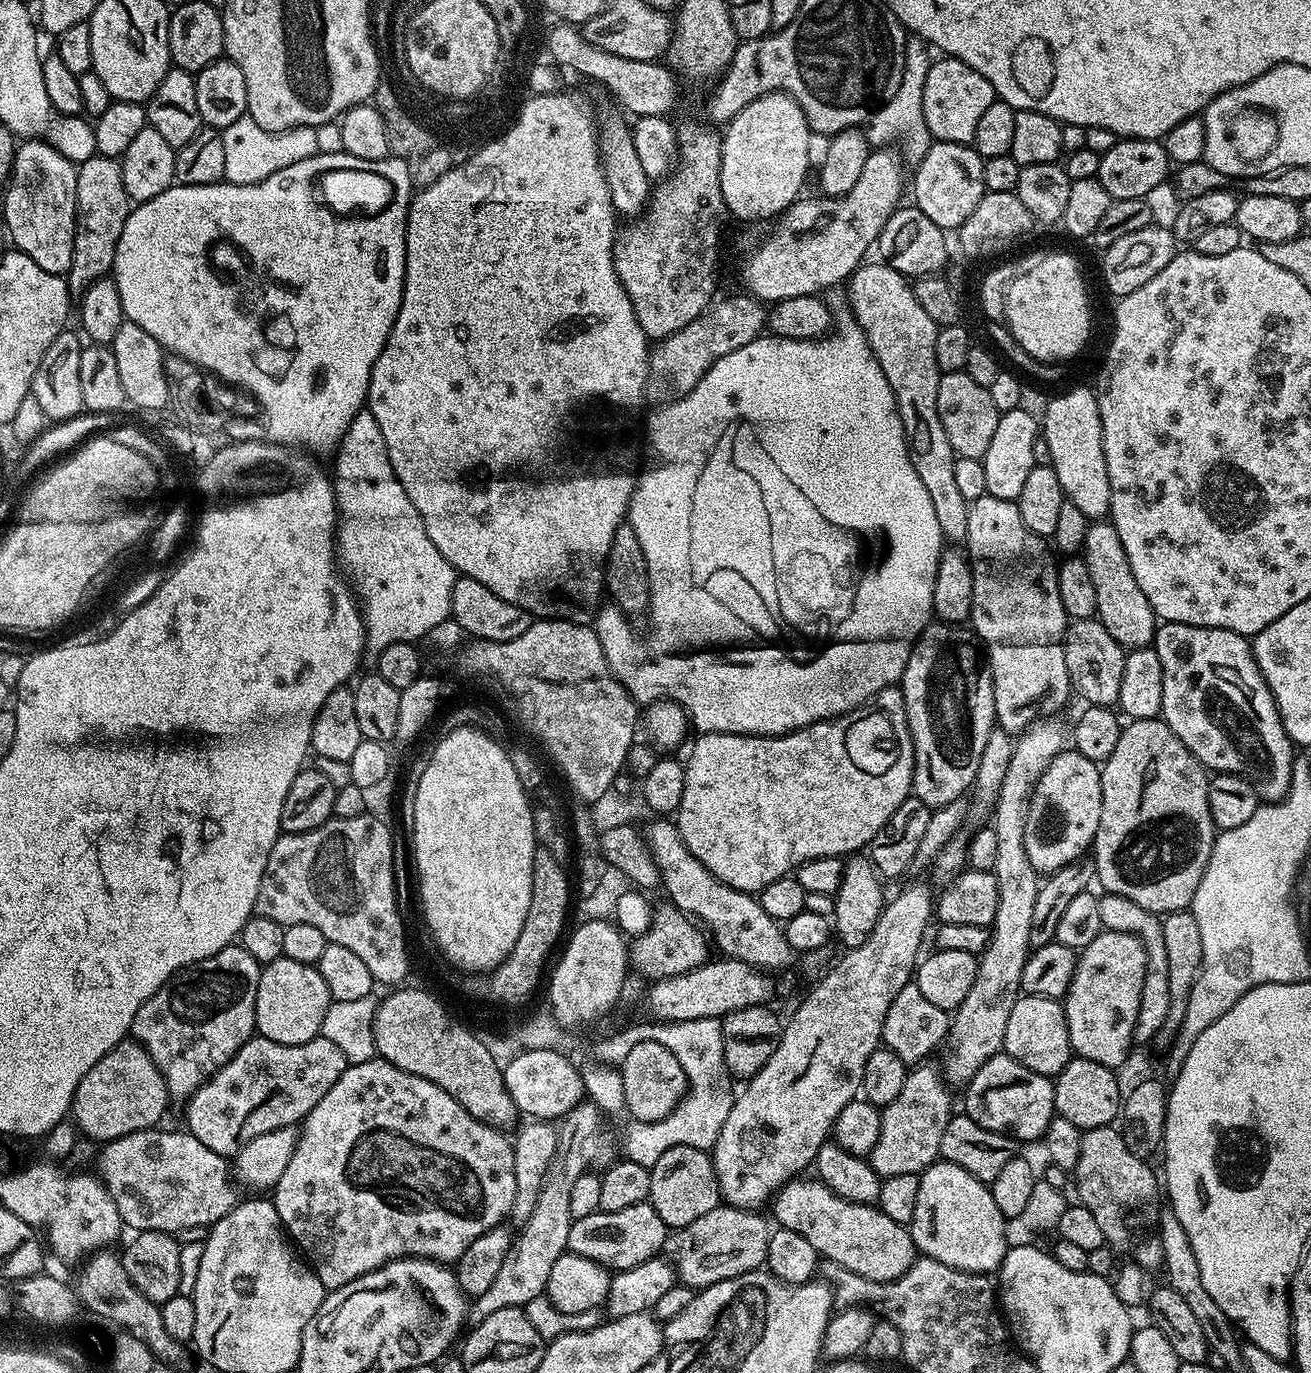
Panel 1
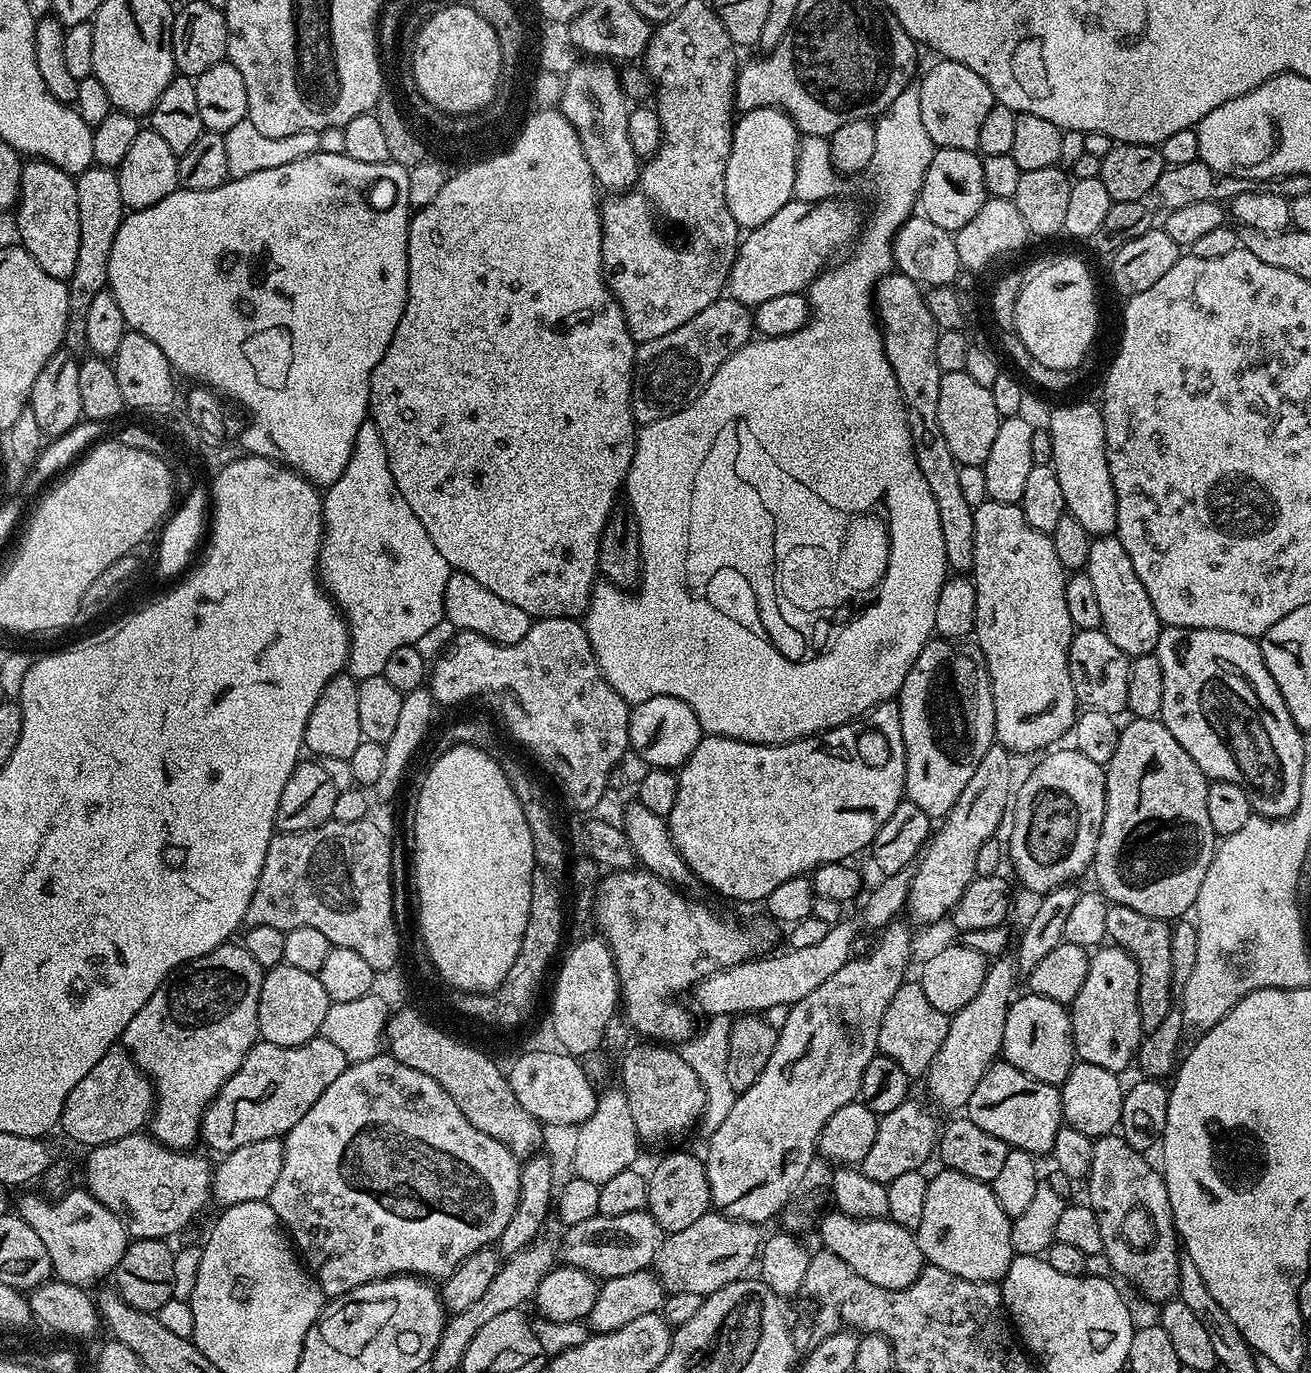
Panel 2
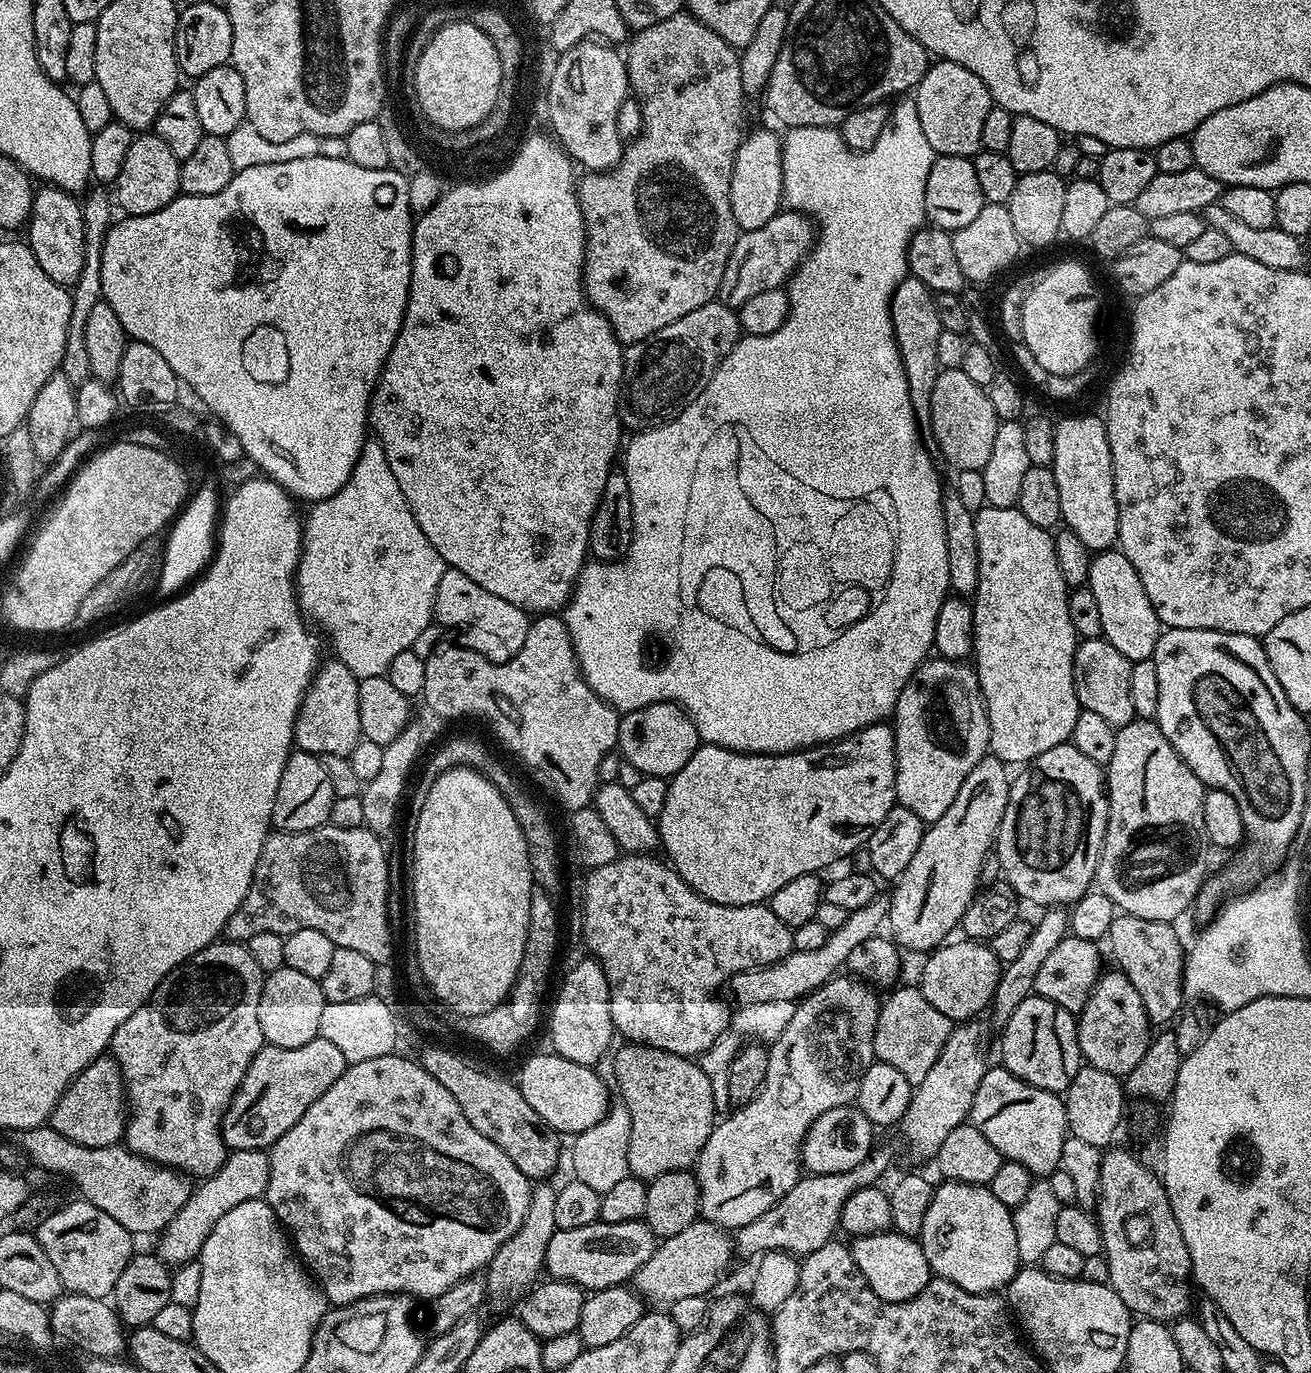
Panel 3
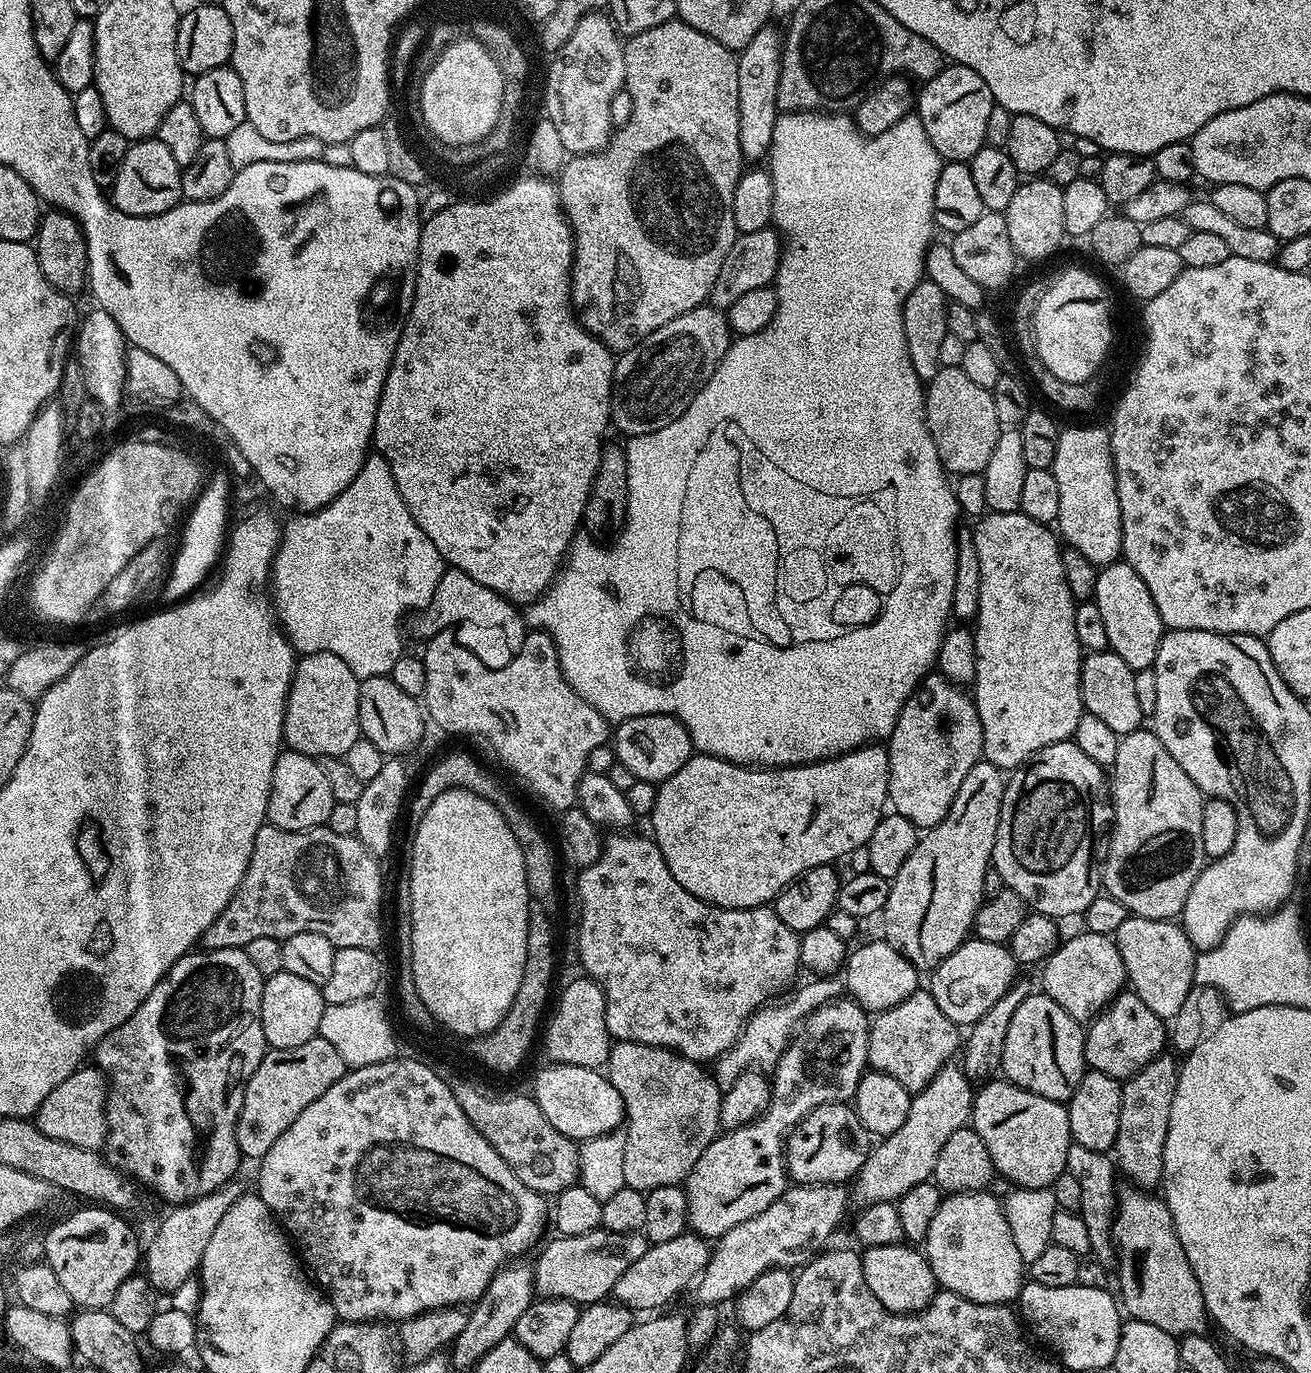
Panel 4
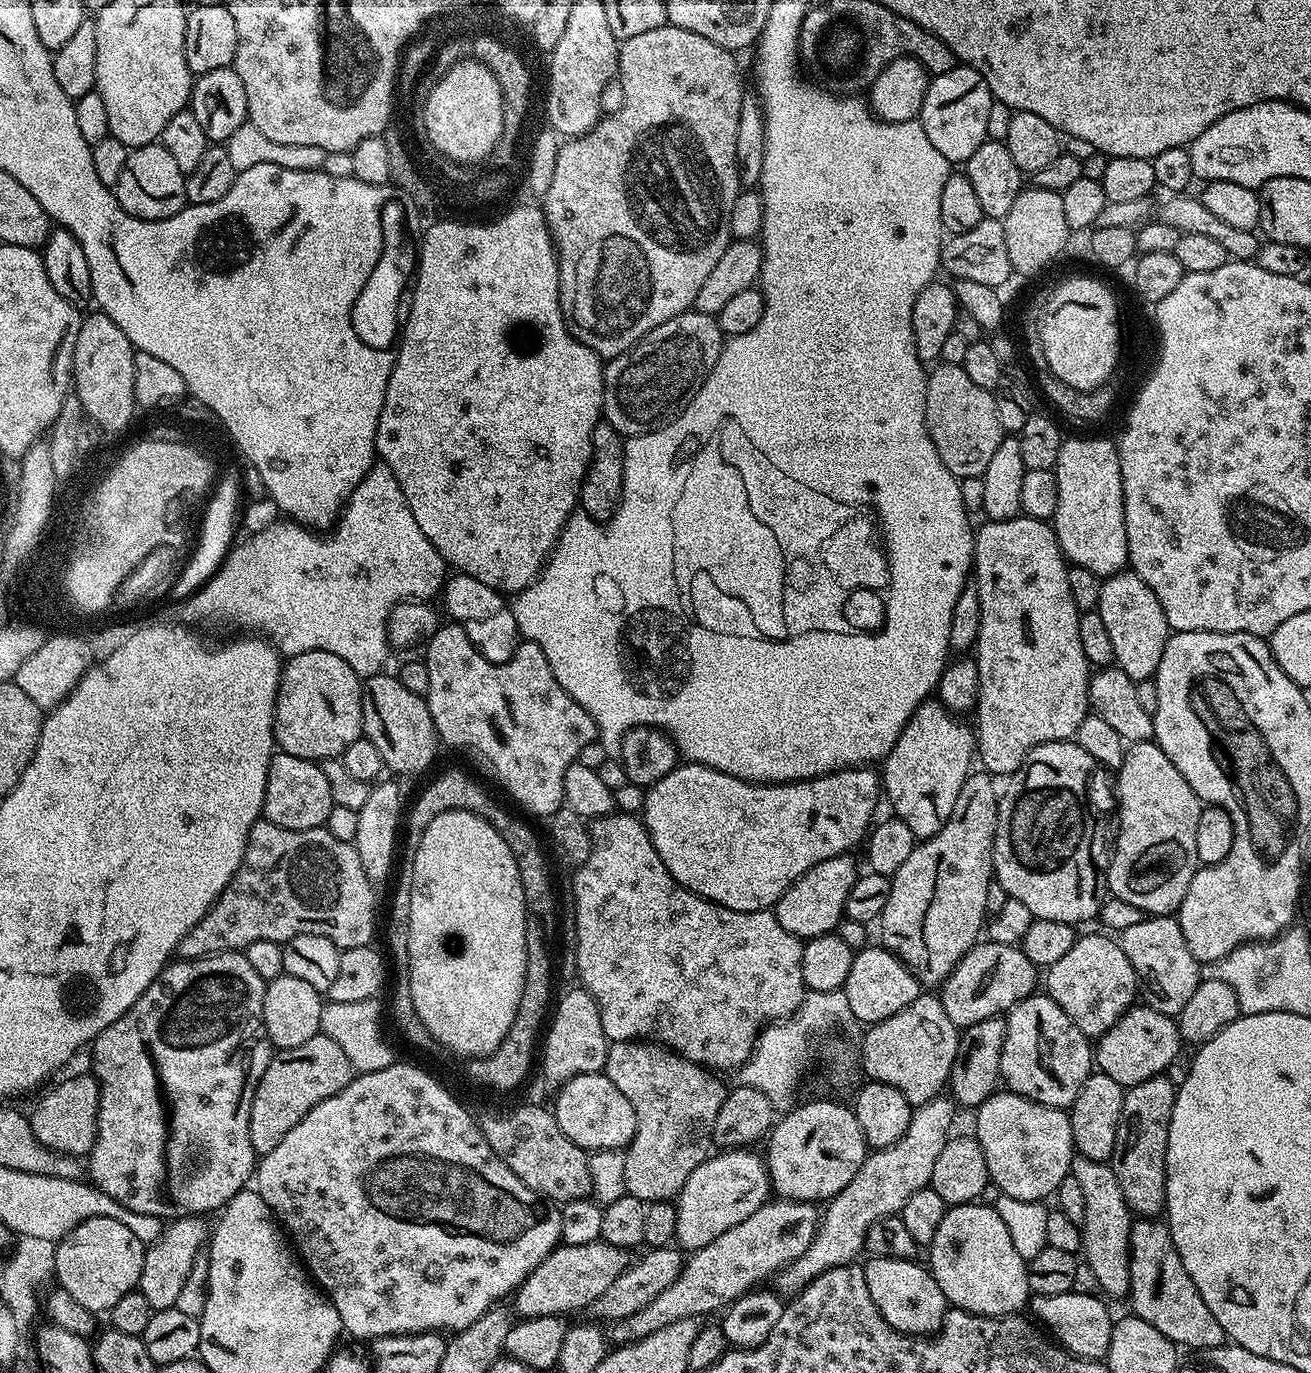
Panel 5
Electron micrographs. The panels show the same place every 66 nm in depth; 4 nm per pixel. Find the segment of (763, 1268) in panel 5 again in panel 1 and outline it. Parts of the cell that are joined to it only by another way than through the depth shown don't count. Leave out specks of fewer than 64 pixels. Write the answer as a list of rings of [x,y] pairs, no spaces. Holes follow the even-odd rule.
[[[932,1062],[915,1065],[909,1071],[906,1082],[902,1086],[902,1094],[898,1094],[898,1098],[894,1098],[894,1102],[883,1105],[880,1113],[880,1133],[878,1134],[878,1143],[870,1153],[870,1163],[881,1178],[894,1174],[919,1176],[921,1172],[936,1163],[942,1146],[942,1134],[946,1131],[948,1121],[954,1115],[952,1096],[948,1091],[950,1091],[950,1085],[944,1079],[943,1071],[937,1065],[935,1068]]]

